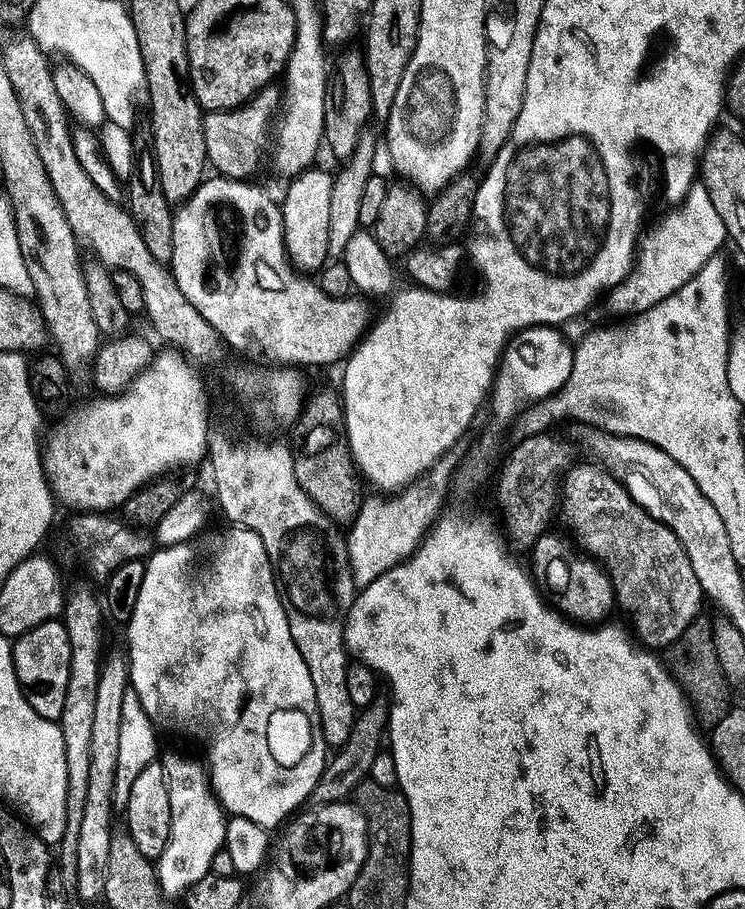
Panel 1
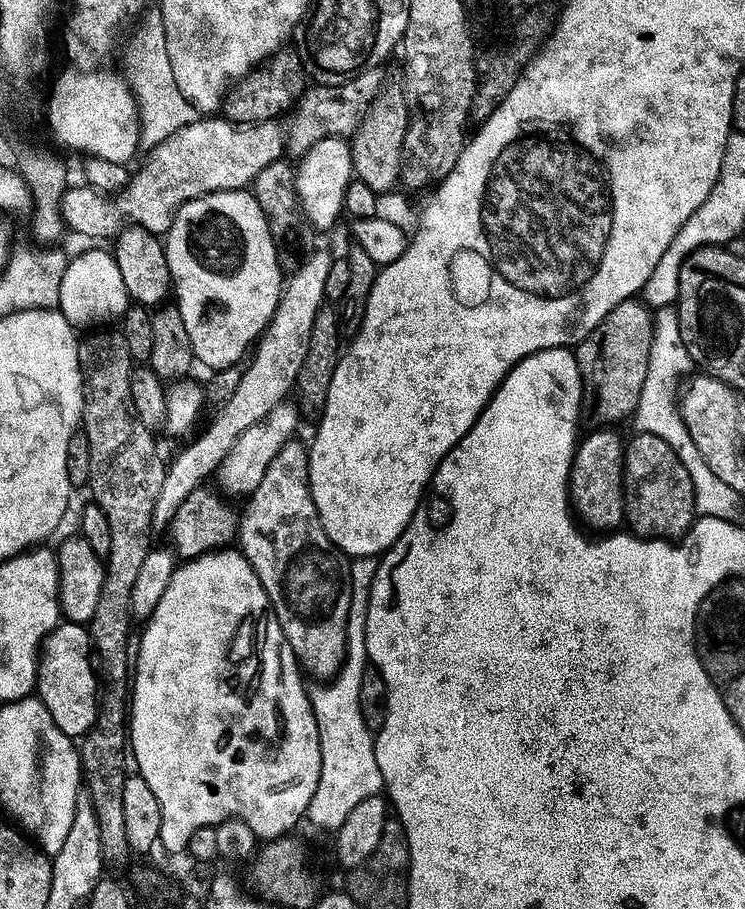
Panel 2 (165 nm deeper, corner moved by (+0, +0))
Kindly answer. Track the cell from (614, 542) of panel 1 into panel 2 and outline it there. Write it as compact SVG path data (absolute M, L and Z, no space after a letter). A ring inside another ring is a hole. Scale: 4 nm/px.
M645 432L629 439L624 450L624 475L631 488L626 496L626 524L635 535L679 542L691 532L698 516L696 491L670 442L662 442L662 438Z

